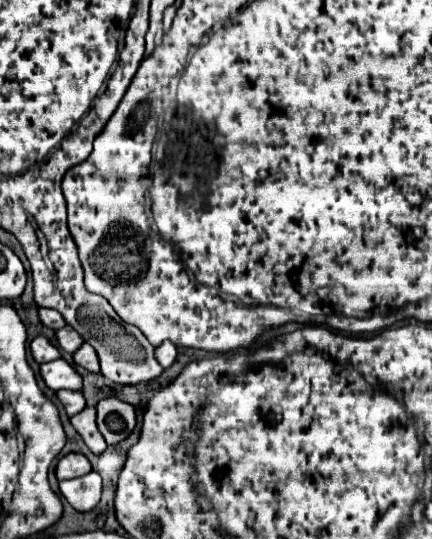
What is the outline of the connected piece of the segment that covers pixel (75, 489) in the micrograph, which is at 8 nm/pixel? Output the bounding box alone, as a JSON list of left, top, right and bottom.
[60,472,102,512]

